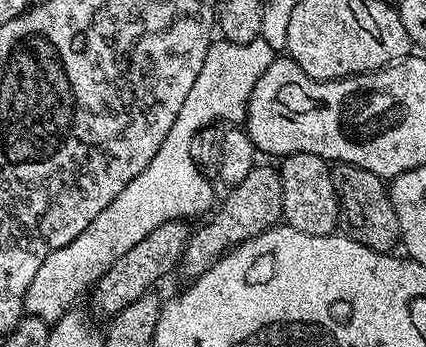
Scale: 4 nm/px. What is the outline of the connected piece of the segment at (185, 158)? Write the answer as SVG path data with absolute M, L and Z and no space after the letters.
M261 37L247 44L217 40L210 45L199 77L195 79L191 92L187 92L187 100L183 100L179 116L171 124L171 130L147 168L143 168L143 172L139 172L131 184L127 184L127 188L123 188L123 192L119 192L119 196L115 196L115 200L95 216L93 223L71 240L71 244L51 252L51 256L43 260L35 280L31 280L31 288L27 288L25 314L28 317L50 324L57 322L78 305L77 297L96 284L116 258L135 248L135 244L155 232L155 228L165 222L193 220L196 214L210 213L214 205L213 186L193 163L193 137L204 126L220 118L244 119L251 92L274 57L271 44Z

